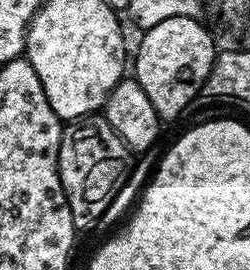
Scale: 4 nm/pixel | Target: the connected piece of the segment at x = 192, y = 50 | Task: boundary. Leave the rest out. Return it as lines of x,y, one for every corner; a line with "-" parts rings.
190,17
166,18
153,29
145,31
142,44
134,57
134,79
138,86
142,86
142,90
146,90
146,98
150,98
161,121
178,119
187,110
188,103
208,83
218,47
200,23
199,19

